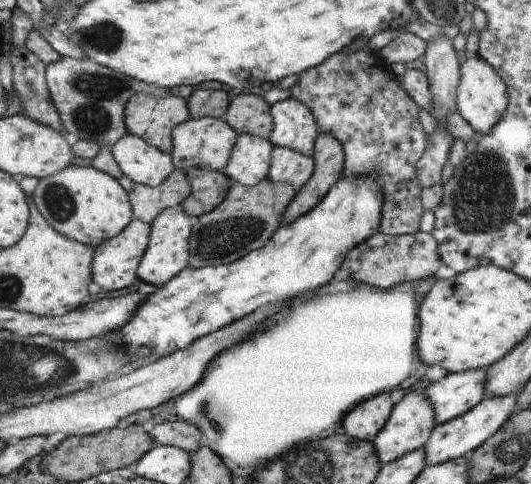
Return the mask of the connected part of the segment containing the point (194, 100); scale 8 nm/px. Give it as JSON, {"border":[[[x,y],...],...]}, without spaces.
{"border":[[[213,89],[193,90],[187,98],[189,115],[192,119],[214,117],[224,119],[231,97],[226,91]]]}

